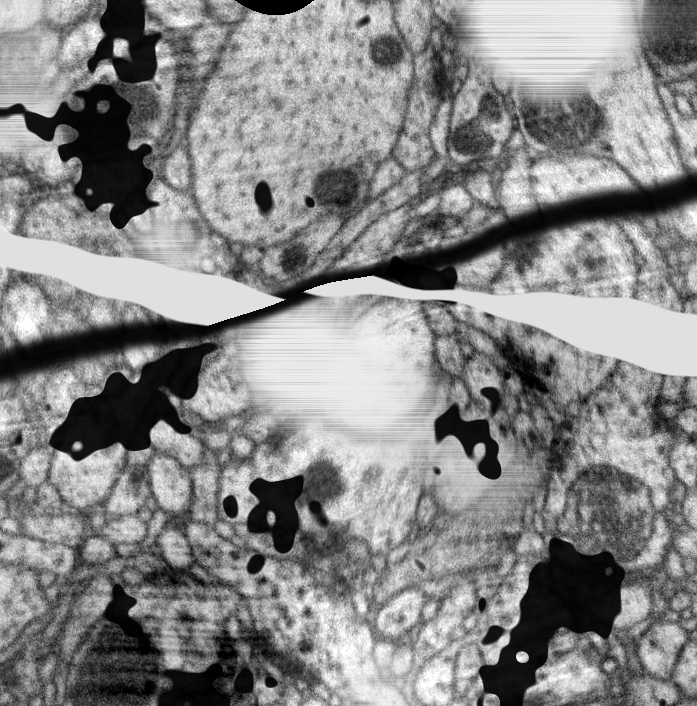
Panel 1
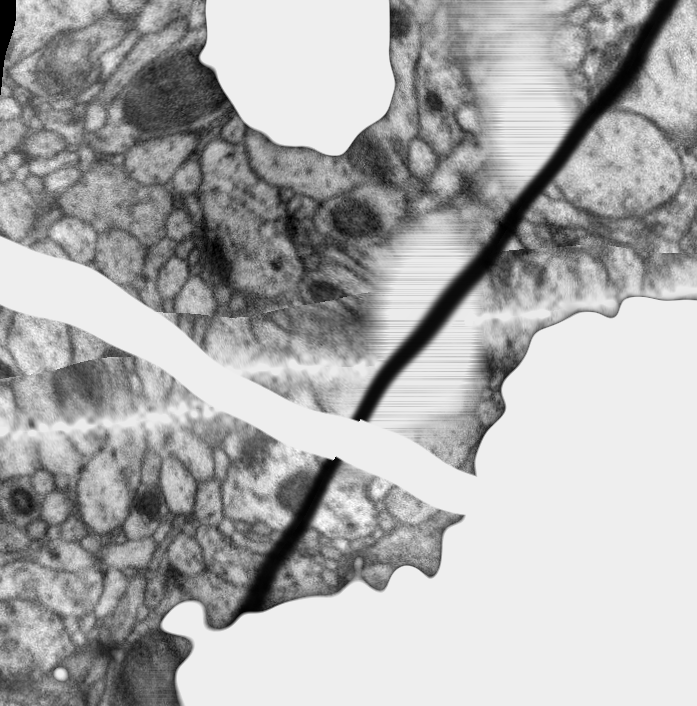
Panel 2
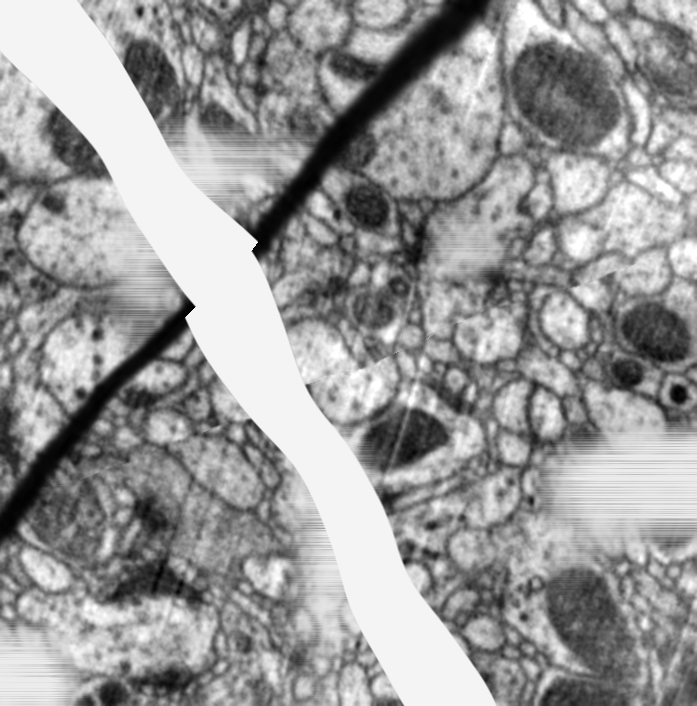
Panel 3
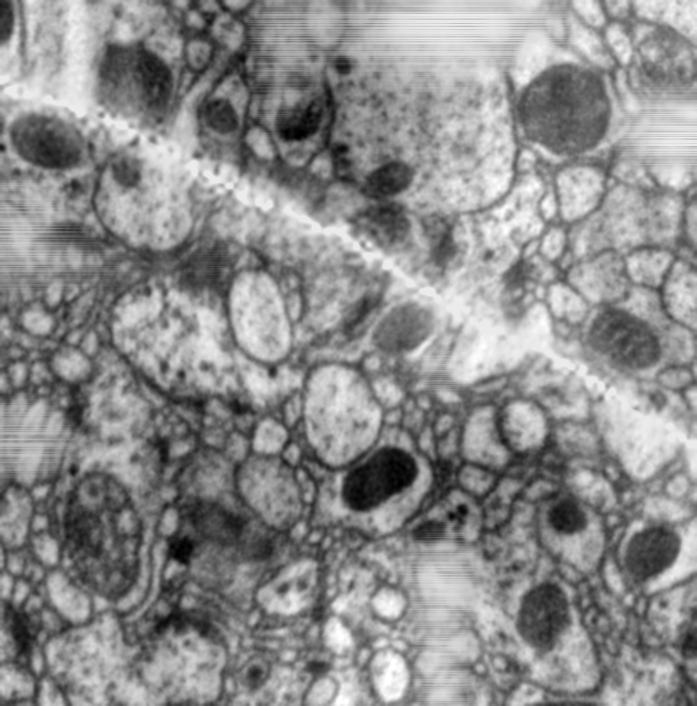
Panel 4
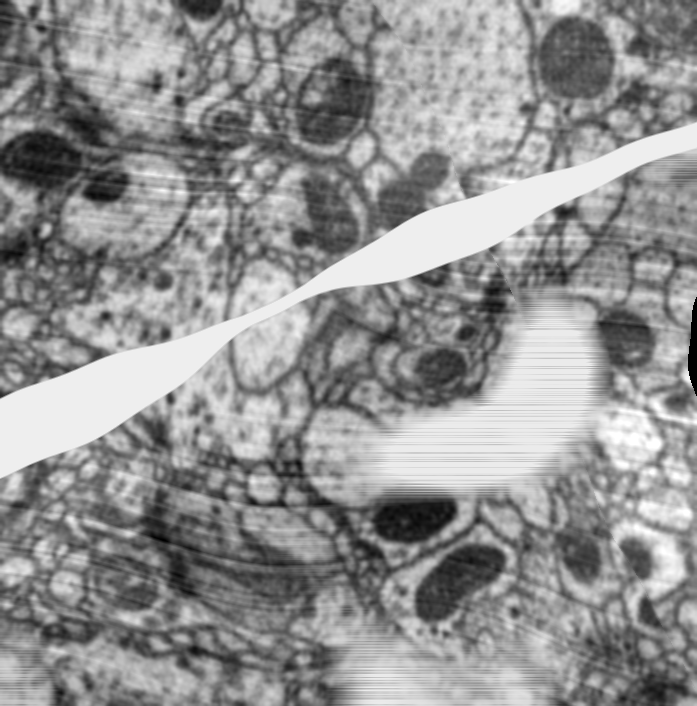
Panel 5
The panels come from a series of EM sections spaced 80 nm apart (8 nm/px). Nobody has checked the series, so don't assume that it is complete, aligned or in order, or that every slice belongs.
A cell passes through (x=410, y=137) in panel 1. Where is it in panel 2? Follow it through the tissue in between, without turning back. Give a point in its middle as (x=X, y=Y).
(x=438, y=80)

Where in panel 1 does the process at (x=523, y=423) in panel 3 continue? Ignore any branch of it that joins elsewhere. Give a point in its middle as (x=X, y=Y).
(x=166, y=437)

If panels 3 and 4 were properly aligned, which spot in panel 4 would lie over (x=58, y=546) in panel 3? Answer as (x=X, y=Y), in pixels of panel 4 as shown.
(x=91, y=580)

